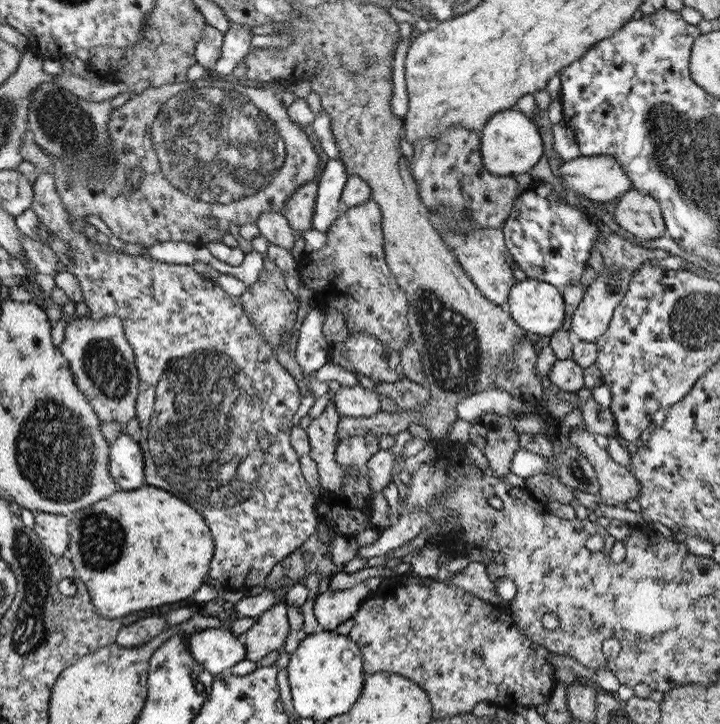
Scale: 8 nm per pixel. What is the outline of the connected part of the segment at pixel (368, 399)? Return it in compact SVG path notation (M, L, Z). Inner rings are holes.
M360 384L356 386L340 388L338 392L331 393L330 401L334 401L334 405L336 405L336 409L338 409L338 413L342 416L374 416L380 412L380 395L377 394L374 390L366 390Z

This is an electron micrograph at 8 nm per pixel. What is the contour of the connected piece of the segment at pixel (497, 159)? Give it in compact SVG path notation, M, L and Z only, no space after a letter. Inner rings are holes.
M517 108L502 109L492 115L480 130L480 152L486 170L498 176L515 176L530 172L544 154L542 136L532 117Z

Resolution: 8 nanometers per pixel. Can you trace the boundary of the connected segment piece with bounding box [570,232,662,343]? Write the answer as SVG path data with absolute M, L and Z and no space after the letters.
M608 232L607 236L601 236L599 248L604 270L597 273L596 280L588 288L584 288L585 292L582 300L577 307L572 309L572 324L570 324L570 333L573 338L576 337L580 341L595 343L608 329L613 318L614 309L628 293L634 274L645 263L654 262L654 258L662 258L660 250L648 250L642 245L633 244L630 240L610 232Z

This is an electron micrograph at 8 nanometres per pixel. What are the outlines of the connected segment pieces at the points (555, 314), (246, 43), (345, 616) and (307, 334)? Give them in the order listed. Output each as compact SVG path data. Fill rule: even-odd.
M526 279L512 286L508 306L511 318L527 334L534 333L549 337L563 329L564 320L569 311L569 308L564 304L561 288L534 279Z
M241 25L238 29L230 28L224 32L221 54L212 68L217 77L231 78L234 67L243 63L243 59L251 52L254 46L250 30L248 25Z
M360 581L354 586L346 589L330 589L316 598L313 612L326 631L335 631L342 622L350 620L366 596L370 595L373 589L368 587L366 581Z
M315 306L306 314L300 324L300 333L296 342L296 364L302 368L302 374L308 378L326 364L330 346L323 333L325 314Z

